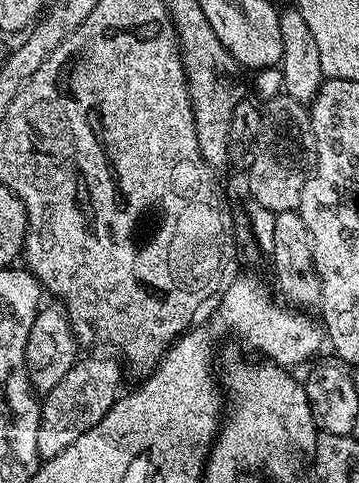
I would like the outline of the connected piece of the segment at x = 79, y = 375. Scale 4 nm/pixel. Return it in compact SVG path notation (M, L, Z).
M79 357L74 366L68 368L68 373L61 378L60 384L56 384L56 388L49 390L41 399L40 432L36 432L39 459L60 456L60 452L64 452L68 444L76 444L77 438L84 436L88 428L104 420L123 389L121 386L124 366L117 357L114 358Z

